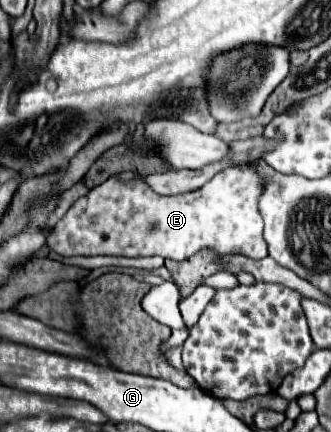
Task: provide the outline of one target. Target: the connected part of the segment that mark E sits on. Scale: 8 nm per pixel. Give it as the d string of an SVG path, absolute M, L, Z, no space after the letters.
M241 166L225 168L203 188L175 196L159 196L143 180L123 182L119 174L115 174L87 196L75 200L67 214L51 228L47 246L61 256L103 254L185 260L199 250L211 248L219 254L243 254L259 260L267 256L263 218L257 208L261 192L261 176Z

